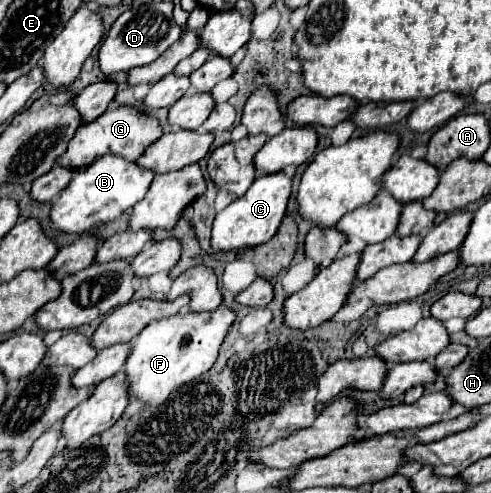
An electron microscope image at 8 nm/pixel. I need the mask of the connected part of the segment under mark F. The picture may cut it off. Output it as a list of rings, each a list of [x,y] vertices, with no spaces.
[[[219,306],[213,312],[191,314],[183,312],[173,318],[153,320],[141,334],[131,342],[131,352],[125,360],[125,376],[129,396],[143,404],[143,408],[157,410],[165,404],[177,388],[205,374],[217,360],[219,346],[235,320],[235,312]]]

